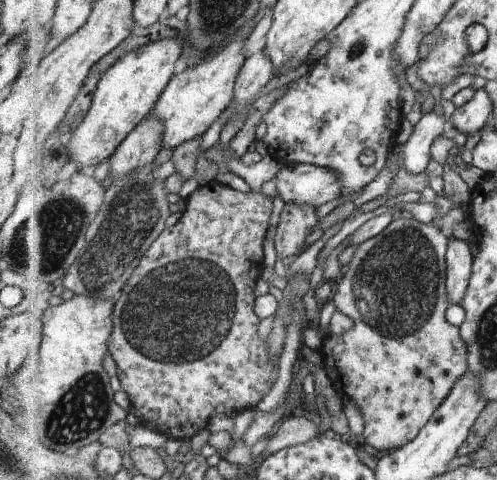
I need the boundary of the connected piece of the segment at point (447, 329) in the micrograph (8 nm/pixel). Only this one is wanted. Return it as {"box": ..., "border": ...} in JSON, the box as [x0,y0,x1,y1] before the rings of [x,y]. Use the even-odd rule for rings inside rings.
{"box":[321,213,469,452],"border":[[[403,213],[400,219],[391,222],[381,234],[358,246],[351,262],[347,266],[347,272],[345,272],[341,279],[341,283],[338,284],[335,295],[332,296],[337,310],[351,318],[354,325],[341,335],[329,334],[324,339],[321,353],[324,357],[325,372],[342,400],[345,397],[349,397],[363,411],[366,420],[364,438],[366,443],[377,451],[381,450],[383,452],[383,450],[400,449],[414,441],[425,426],[428,425],[428,422],[432,420],[432,416],[437,412],[437,409],[444,404],[445,399],[452,392],[455,384],[469,371],[468,348],[462,338],[460,326],[453,326],[445,318],[447,308],[451,305],[448,292],[446,291],[448,280],[447,242],[449,242],[447,236],[439,228],[434,228],[431,224],[422,223],[413,216]]]}

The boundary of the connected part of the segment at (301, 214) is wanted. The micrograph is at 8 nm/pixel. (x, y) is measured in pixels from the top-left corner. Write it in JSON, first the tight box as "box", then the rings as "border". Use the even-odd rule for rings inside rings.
{"box":[276,203,319,259],"border":[[[285,203],[276,228],[276,249],[280,259],[299,256],[308,246],[307,238],[319,224],[317,206]]]}

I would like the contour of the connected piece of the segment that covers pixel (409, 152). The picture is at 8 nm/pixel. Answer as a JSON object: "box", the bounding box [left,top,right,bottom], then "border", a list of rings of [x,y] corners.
{"box":[403,105,451,173],"border":[[[445,105],[443,113],[431,110],[422,116],[403,150],[403,164],[407,172],[423,173],[432,158],[432,144],[444,131],[451,108]]]}

